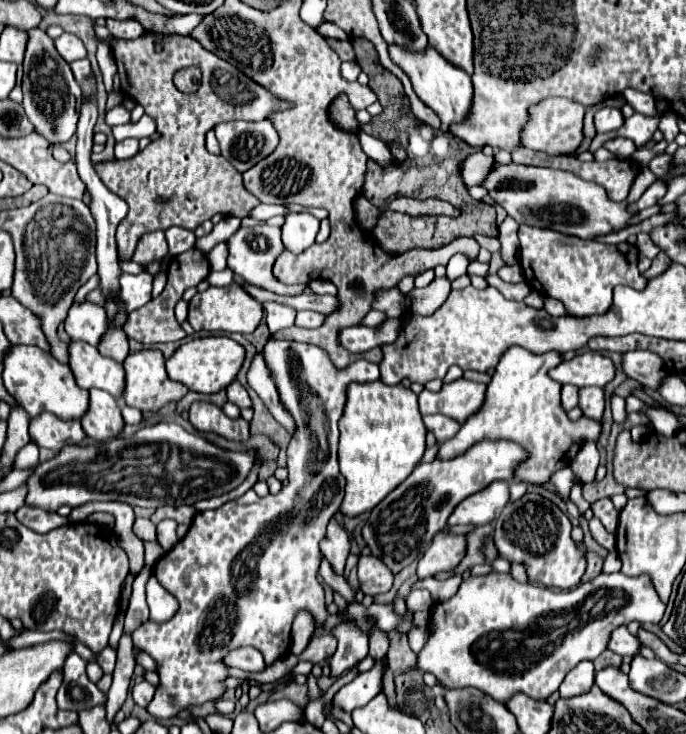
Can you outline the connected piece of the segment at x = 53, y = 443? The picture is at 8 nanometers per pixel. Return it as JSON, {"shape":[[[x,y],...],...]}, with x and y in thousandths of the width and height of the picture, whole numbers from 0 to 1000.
{"shape":[[[58,563],[44,571],[44,601],[55,609],[87,614],[93,606],[108,606],[122,598],[122,584],[114,571],[85,571],[79,563]]]}

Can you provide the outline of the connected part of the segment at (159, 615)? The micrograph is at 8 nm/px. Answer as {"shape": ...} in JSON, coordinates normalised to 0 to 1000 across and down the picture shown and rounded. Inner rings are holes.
{"shape":[[[222,783],[213,794],[213,816],[219,827],[219,843],[227,849],[251,843],[259,832],[259,819]]]}

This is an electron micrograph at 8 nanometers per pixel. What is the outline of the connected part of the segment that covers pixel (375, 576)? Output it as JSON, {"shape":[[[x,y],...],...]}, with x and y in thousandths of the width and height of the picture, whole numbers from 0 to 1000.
{"shape":[[[528,756],[522,764],[522,789],[525,789],[525,805],[531,811],[545,813],[569,805],[574,783],[545,756]]]}

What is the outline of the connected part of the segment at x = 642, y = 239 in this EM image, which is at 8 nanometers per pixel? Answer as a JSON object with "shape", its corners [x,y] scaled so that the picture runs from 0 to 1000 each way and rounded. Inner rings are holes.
{"shape":[[[933,317],[933,320],[930,320],[930,331],[927,331],[927,334],[930,334],[933,345],[936,345],[936,347],[942,347],[945,353],[950,353],[950,350],[962,342],[962,339],[950,331],[950,326],[948,326],[948,320],[945,320],[945,317]]]}

